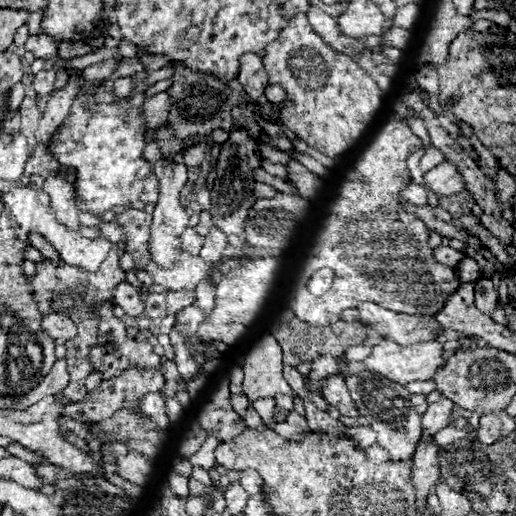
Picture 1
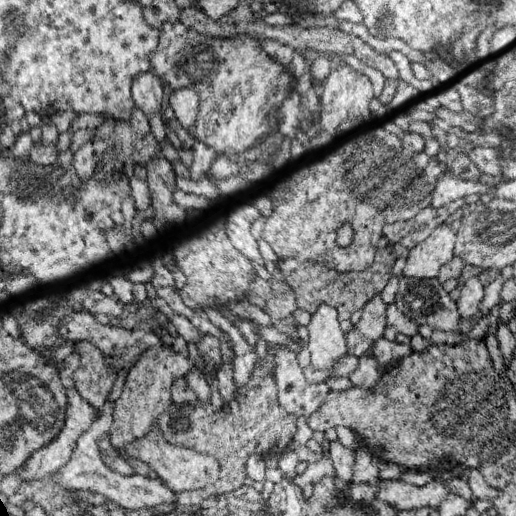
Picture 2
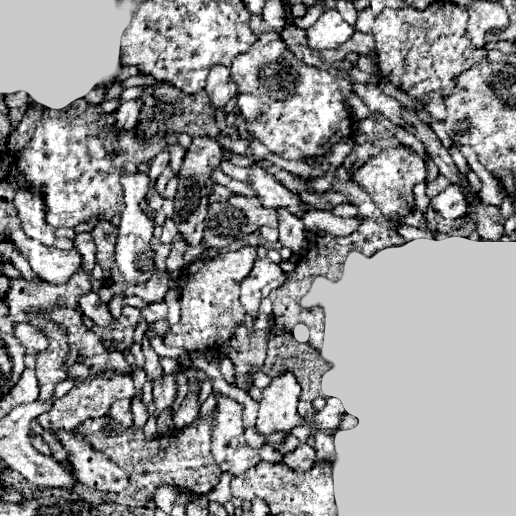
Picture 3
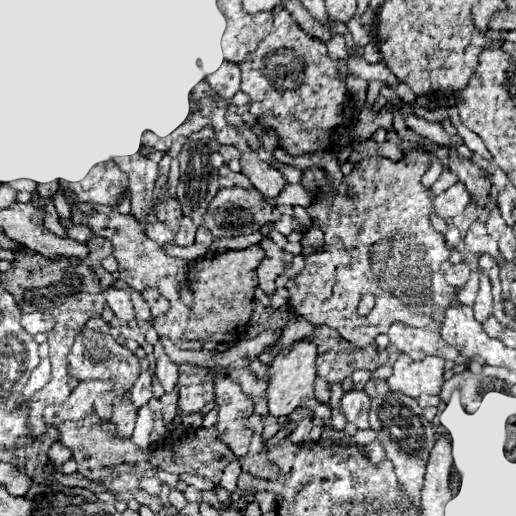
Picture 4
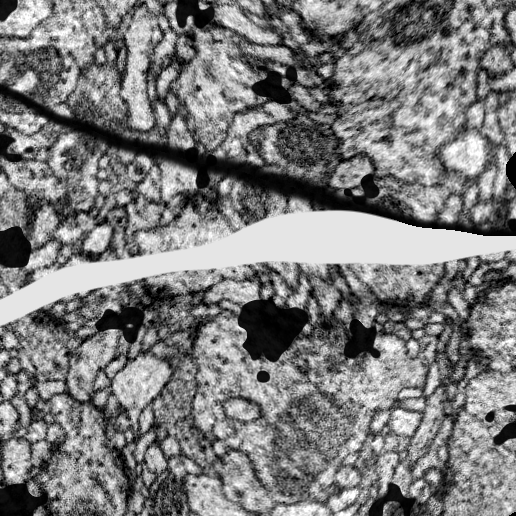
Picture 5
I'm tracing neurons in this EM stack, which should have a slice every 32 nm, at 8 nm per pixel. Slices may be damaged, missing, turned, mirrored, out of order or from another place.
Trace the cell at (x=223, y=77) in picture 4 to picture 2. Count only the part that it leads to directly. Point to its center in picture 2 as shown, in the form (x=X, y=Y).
(x=146, y=93)

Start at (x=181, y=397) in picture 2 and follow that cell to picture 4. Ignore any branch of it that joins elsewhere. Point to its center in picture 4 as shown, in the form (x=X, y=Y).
(x=124, y=418)

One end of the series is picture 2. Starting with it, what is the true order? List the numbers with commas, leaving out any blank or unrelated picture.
2, 3, 1, 5, 4

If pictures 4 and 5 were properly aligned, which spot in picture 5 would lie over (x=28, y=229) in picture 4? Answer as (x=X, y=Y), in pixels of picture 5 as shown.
(x=140, y=48)

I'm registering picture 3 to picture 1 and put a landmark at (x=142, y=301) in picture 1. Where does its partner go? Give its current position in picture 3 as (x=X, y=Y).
(x=113, y=313)

